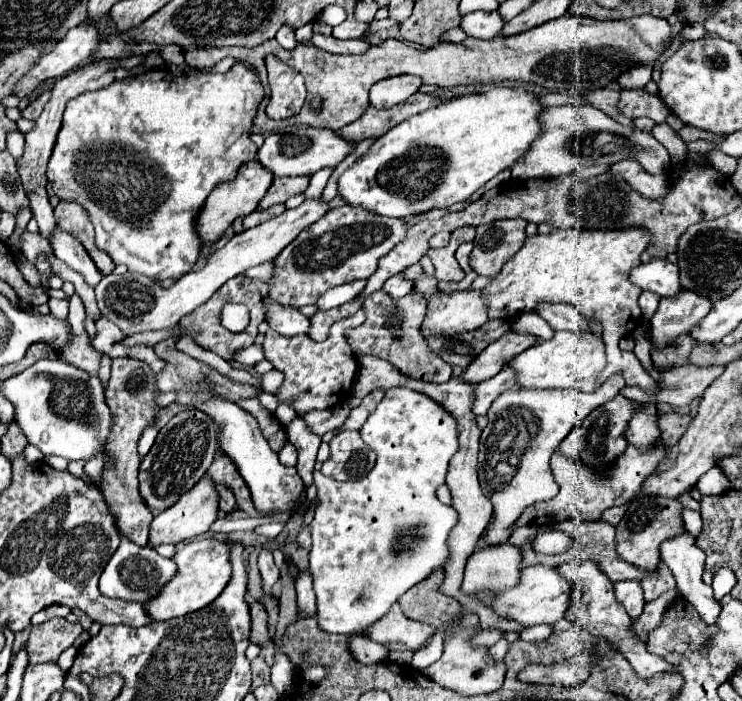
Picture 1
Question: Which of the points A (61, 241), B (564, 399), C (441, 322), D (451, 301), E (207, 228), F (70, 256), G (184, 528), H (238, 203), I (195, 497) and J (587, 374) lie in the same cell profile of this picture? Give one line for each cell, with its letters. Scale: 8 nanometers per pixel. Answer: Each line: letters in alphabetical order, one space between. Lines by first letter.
A F
B
C D
E H
G I
J

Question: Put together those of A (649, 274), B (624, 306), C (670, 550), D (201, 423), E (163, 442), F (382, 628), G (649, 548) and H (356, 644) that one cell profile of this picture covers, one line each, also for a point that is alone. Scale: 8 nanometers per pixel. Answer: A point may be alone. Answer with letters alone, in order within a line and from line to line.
A
B
C
D E
F
G
H

